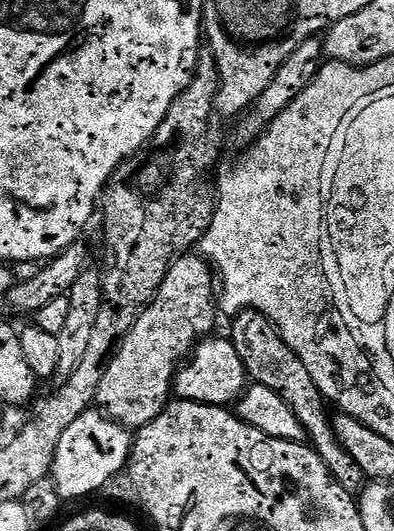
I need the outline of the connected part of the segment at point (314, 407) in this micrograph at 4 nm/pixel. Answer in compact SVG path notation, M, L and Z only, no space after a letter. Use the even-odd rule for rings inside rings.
M245 309L236 314L232 321L233 326L227 330L227 336L232 341L246 374L256 384L271 387L271 391L275 391L275 395L279 395L279 399L283 399L283 403L287 403L287 407L295 411L295 419L299 419L308 444L312 445L313 450L323 459L323 463L327 463L327 471L331 471L333 478L347 492L360 494L367 479L363 471L359 471L359 463L355 463L355 459L351 459L351 455L343 451L333 430L330 406L319 387L315 387L315 379L311 379L307 367L303 367L303 359L299 359L299 355L295 355L295 351L287 347L275 323L271 323L271 319L267 319L267 315L263 315L259 310Z

